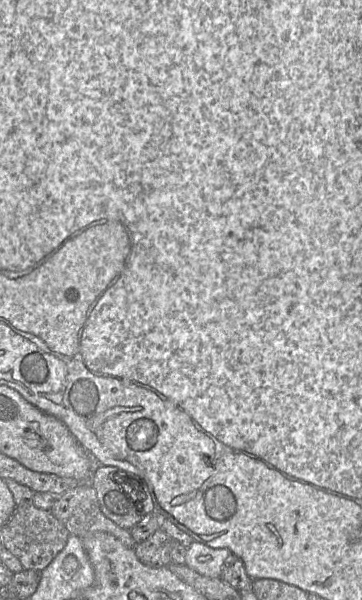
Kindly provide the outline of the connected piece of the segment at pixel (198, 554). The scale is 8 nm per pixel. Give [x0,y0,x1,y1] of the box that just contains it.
[185,542,233,578]

